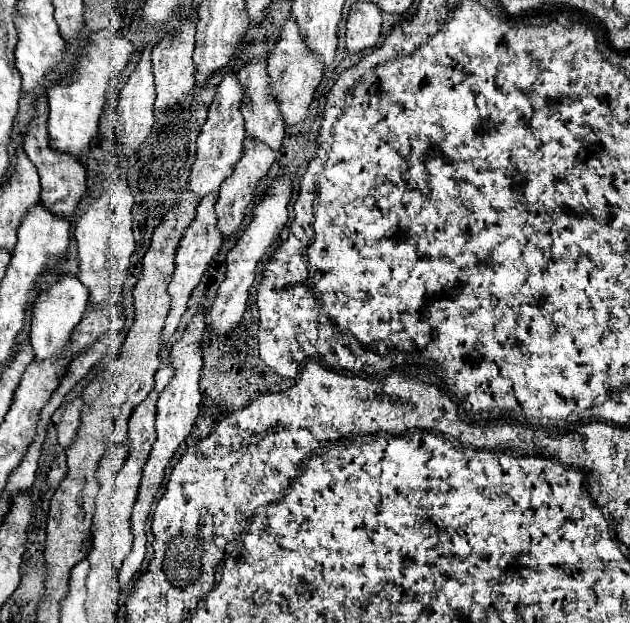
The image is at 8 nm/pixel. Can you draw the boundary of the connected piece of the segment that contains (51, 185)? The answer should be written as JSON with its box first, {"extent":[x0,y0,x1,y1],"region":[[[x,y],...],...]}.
{"extent":[23,99,87,221],"region":[[[39,99],[37,105],[35,105],[35,121],[29,125],[29,133],[25,137],[23,149],[25,149],[27,157],[31,159],[31,163],[37,167],[39,177],[41,177],[41,205],[47,211],[51,211],[51,215],[71,221],[75,217],[75,211],[77,211],[77,205],[79,205],[83,193],[87,191],[87,187],[85,187],[85,167],[75,157],[71,159],[71,155],[53,151],[49,147],[45,121],[47,121],[47,99]]]}

